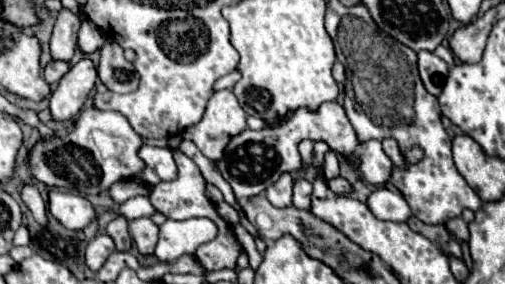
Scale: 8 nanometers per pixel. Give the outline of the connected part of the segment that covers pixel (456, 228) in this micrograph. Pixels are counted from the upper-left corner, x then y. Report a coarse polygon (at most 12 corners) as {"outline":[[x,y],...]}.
{"outline":[[463,218],[445,222],[447,230],[459,240],[469,240],[469,230]]}

